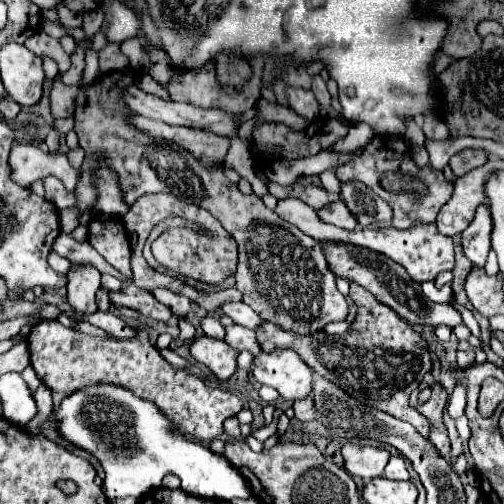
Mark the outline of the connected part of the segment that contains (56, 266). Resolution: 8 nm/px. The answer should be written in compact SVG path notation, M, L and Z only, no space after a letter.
M50 251L50 255L48 255L48 263L50 263L50 267L52 267L54 271L60 271L60 273L66 273L66 271L72 267L70 259L60 257L56 251Z

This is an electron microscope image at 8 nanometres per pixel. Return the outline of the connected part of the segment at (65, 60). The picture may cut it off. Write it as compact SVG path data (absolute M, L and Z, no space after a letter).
M36 33L26 39L26 49L30 49L38 57L50 57L58 63L58 71L66 73L70 69L70 55L60 47L58 39L48 37L46 33Z

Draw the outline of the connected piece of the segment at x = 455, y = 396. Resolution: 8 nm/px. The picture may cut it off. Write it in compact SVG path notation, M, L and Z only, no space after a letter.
M464 381L454 387L454 393L452 393L450 405L448 405L448 411L450 411L450 417L452 417L452 419L458 419L458 417L464 413L464 407L466 407L466 393L468 393L468 387L466 387Z

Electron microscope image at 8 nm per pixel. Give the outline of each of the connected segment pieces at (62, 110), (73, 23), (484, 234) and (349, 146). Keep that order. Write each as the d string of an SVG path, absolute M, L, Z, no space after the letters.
M60 75L54 81L54 87L50 91L50 111L54 111L54 117L70 117L72 107L74 107L74 95L76 95L76 87L66 87L60 81Z
M64 5L56 7L56 13L58 13L60 21L62 21L66 27L82 27L82 17L76 15L76 13L72 13L72 11L66 9Z
M484 205L476 209L472 223L462 231L462 247L474 267L486 265L486 257L490 251L490 231L492 231L492 219L488 207Z
M356 123L356 125L350 125L348 135L342 141L338 141L332 149L334 151L358 151L358 149L366 147L372 141L372 137L374 137L374 133L368 125Z

